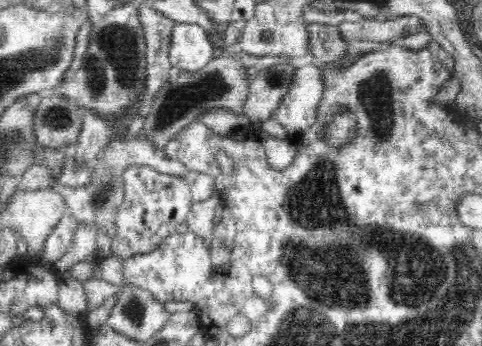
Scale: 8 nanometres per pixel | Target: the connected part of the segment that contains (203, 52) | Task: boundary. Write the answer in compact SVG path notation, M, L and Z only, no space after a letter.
M176 23L169 44L171 66L181 71L194 72L204 68L214 56L208 32L196 24Z

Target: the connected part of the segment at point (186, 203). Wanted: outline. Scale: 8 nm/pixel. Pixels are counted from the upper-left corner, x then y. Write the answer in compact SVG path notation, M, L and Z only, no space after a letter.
M135 165L124 170L124 202L116 214L116 238L112 240L112 251L121 259L134 254L146 254L158 248L158 244L176 233L176 229L187 222L190 212L191 190L186 176L160 173L145 165Z

